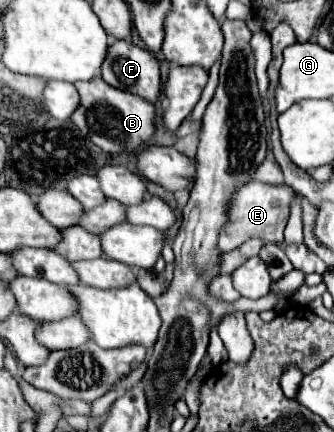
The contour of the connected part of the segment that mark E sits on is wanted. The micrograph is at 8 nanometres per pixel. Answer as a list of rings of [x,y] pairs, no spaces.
[[[250,180],[242,188],[236,190],[230,212],[228,224],[220,234],[220,250],[230,252],[242,246],[250,238],[262,238],[266,242],[282,242],[284,240],[284,226],[290,216],[290,206],[296,198],[296,192],[286,184],[266,184],[260,180]]]

